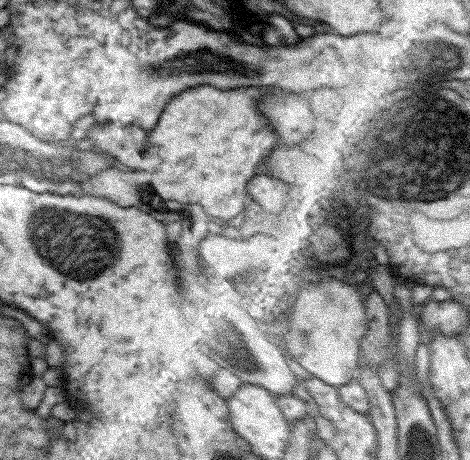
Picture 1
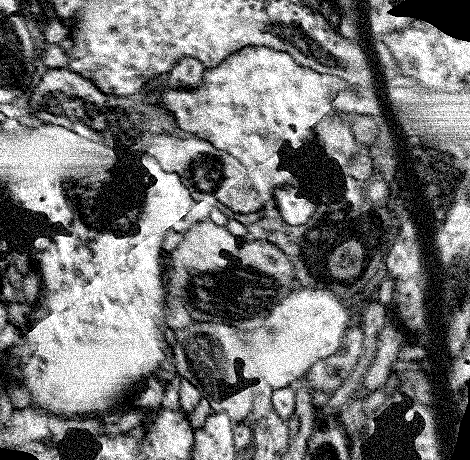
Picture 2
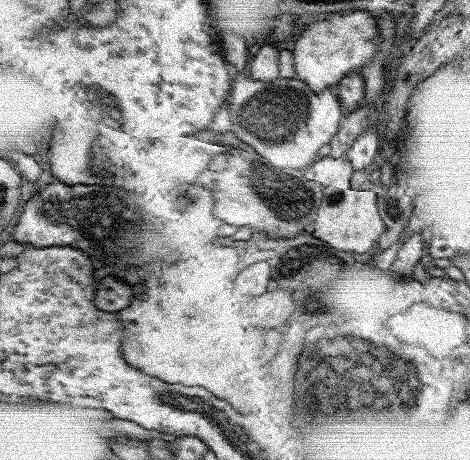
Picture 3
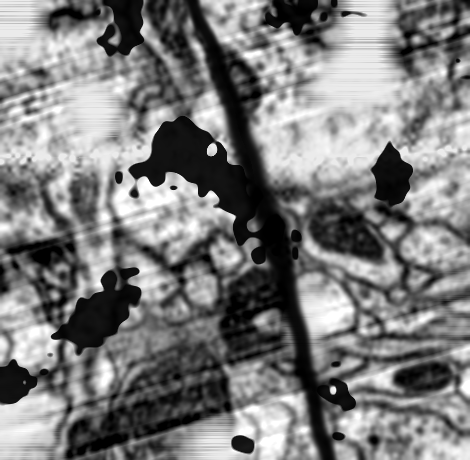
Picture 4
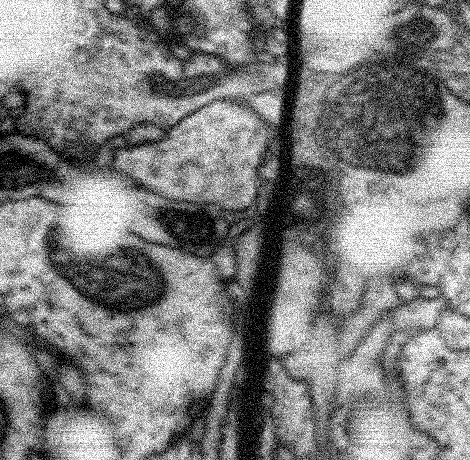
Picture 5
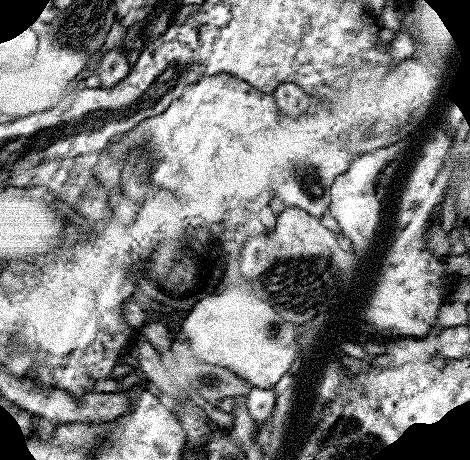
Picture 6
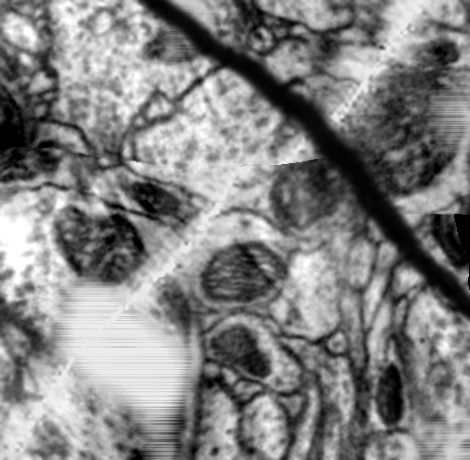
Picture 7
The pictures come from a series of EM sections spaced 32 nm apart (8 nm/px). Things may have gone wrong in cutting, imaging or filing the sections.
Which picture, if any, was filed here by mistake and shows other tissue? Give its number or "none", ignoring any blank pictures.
none

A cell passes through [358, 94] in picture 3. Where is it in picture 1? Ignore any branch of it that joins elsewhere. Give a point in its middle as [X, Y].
[293, 408]

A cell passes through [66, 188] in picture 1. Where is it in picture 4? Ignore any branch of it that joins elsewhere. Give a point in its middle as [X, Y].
[165, 18]

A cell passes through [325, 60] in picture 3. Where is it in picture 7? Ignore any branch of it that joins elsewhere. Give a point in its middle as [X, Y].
[262, 426]

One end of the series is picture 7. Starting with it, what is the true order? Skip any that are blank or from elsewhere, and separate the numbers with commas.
7, 5, 4, 1, 2, 6, 3

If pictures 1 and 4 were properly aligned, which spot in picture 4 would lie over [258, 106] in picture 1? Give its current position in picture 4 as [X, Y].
[134, 251]

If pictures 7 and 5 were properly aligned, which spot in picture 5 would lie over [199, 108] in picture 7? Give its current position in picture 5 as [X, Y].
[192, 136]

